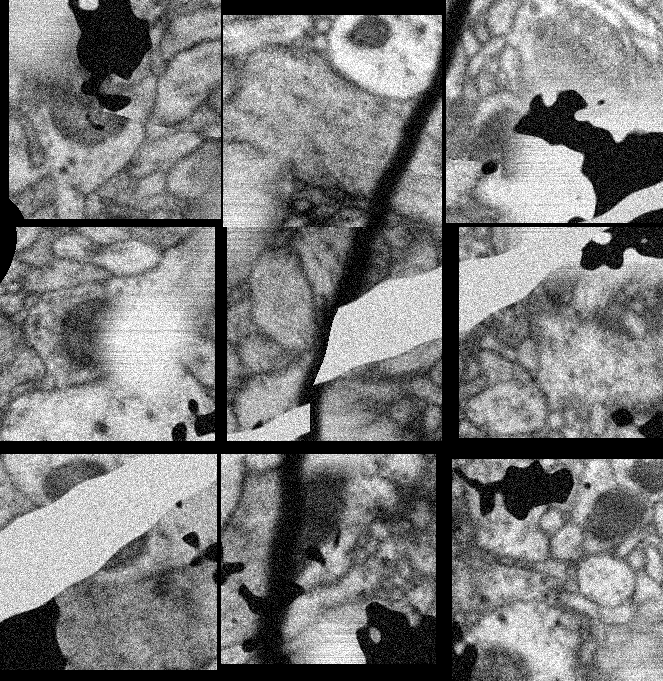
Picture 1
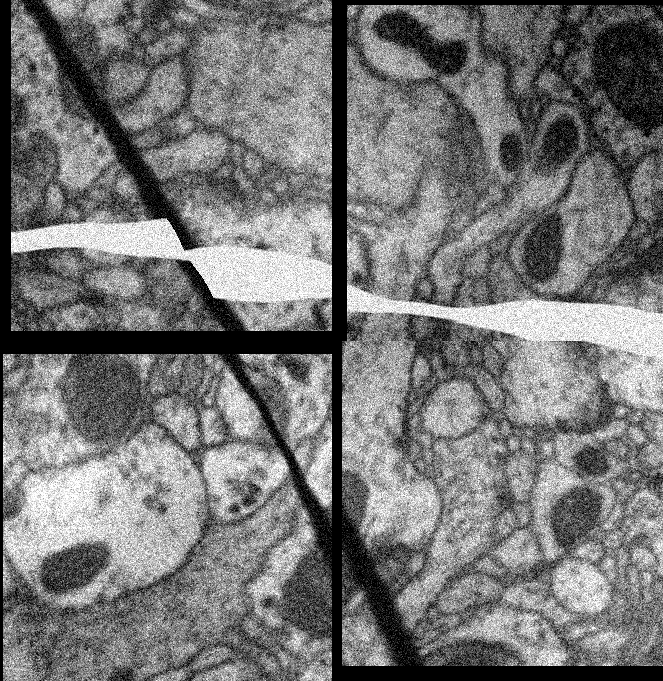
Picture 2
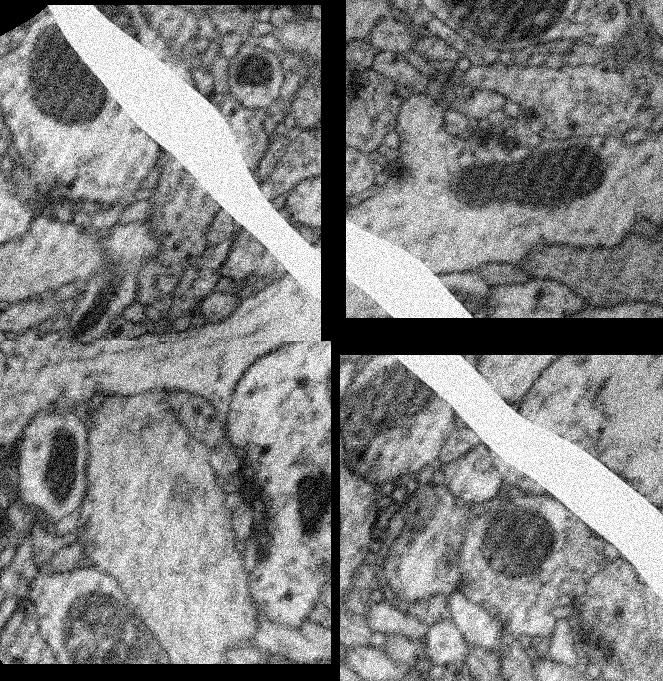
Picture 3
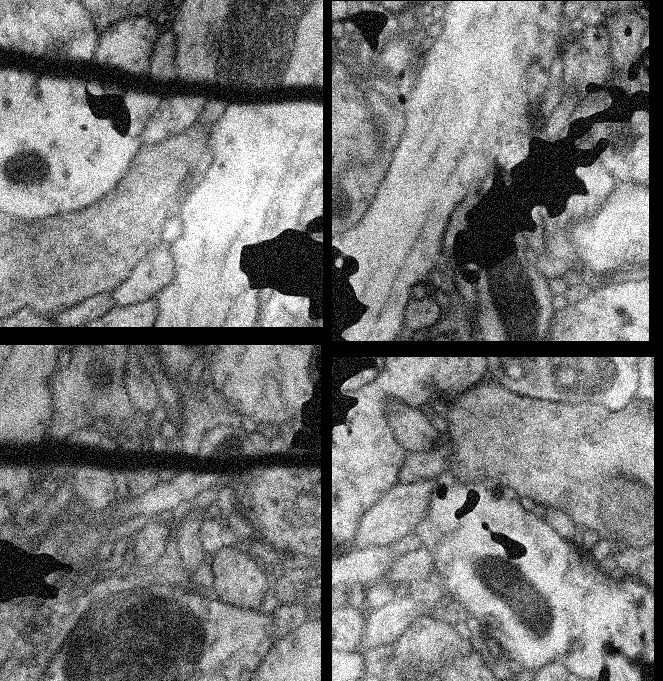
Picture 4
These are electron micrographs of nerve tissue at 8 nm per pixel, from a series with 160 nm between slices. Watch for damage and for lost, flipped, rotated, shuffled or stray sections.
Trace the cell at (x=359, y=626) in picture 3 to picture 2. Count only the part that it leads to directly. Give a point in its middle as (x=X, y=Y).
(x=208, y=151)

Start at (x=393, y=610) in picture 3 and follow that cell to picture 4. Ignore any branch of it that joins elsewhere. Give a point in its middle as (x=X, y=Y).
(x=386, y=626)

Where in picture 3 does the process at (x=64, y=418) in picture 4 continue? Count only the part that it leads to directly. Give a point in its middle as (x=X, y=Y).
(x=249, y=253)

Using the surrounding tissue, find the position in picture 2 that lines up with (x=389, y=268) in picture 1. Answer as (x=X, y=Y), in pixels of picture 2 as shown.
(x=415, y=335)

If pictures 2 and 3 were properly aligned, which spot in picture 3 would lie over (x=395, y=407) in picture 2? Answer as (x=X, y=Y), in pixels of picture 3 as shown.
(x=369, y=205)

